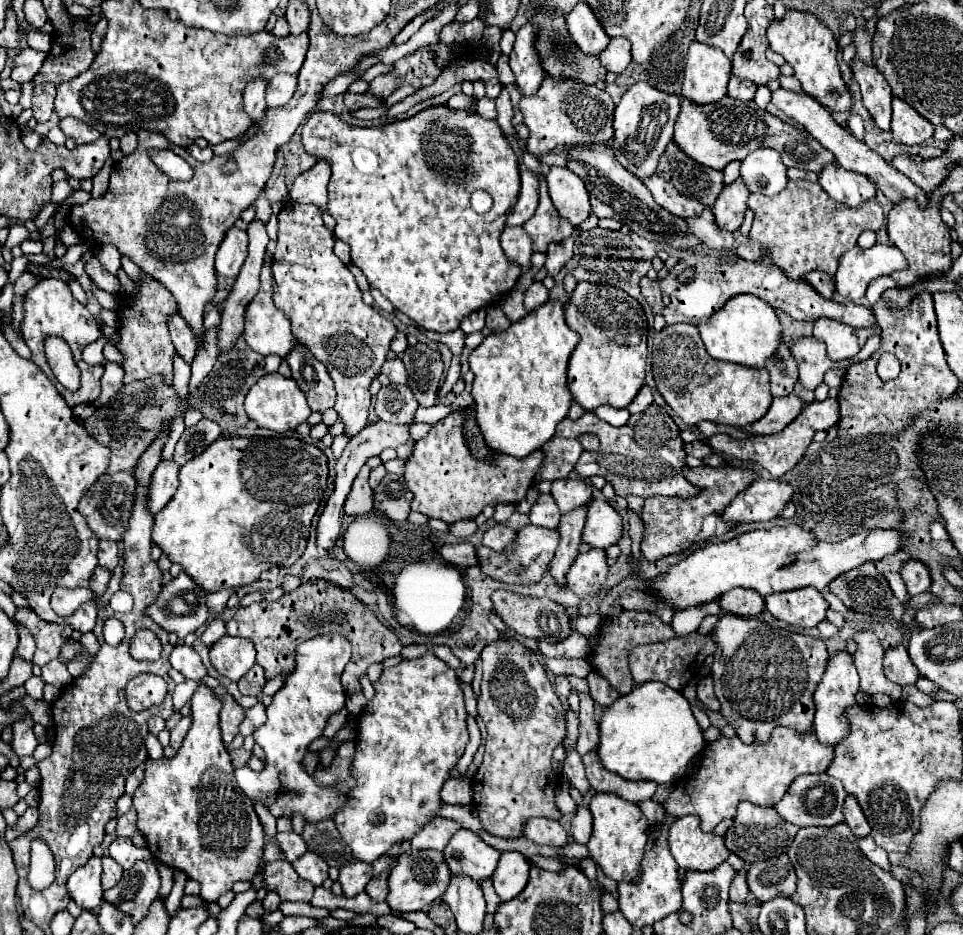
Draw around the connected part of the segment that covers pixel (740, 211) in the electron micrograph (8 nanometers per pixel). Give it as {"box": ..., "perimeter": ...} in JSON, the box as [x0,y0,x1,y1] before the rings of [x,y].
{"box":[712,178,750,232],"perimeter":[[[740,178],[734,184],[724,186],[724,192],[716,198],[716,202],[712,206],[714,220],[722,230],[736,232],[740,228],[744,214],[746,214],[746,208],[748,208],[746,206],[748,194],[750,192]]]}

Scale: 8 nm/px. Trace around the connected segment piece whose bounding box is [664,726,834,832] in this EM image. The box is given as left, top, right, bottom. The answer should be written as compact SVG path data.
M778 726L766 744L744 744L738 736L720 736L718 740L706 744L696 778L684 778L674 784L664 808L674 816L700 816L702 830L710 832L720 820L734 818L736 804L742 800L758 806L774 806L786 794L794 778L802 774L826 772L834 758L832 754L834 748L820 744L814 732L800 734L784 726Z

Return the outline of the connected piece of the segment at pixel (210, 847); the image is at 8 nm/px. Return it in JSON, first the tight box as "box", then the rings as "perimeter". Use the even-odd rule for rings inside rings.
{"box":[134,684,264,902],"perimeter":[[[204,684],[198,686],[190,700],[192,728],[188,730],[174,758],[146,760],[146,778],[134,792],[134,808],[138,810],[138,830],[146,836],[152,856],[176,870],[182,870],[190,880],[200,882],[200,896],[208,902],[218,900],[238,880],[252,880],[264,852],[264,830],[254,812],[252,800],[236,786],[230,754],[220,738],[220,700]]]}

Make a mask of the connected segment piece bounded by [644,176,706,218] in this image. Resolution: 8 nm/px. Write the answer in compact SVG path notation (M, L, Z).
M660 176L646 178L644 184L646 184L646 188L652 192L654 200L656 200L664 210L672 212L674 216L692 218L692 216L702 214L702 210L706 208L706 204L696 202L696 198L690 198L690 196L680 194L670 182L666 182L666 180L660 178Z

